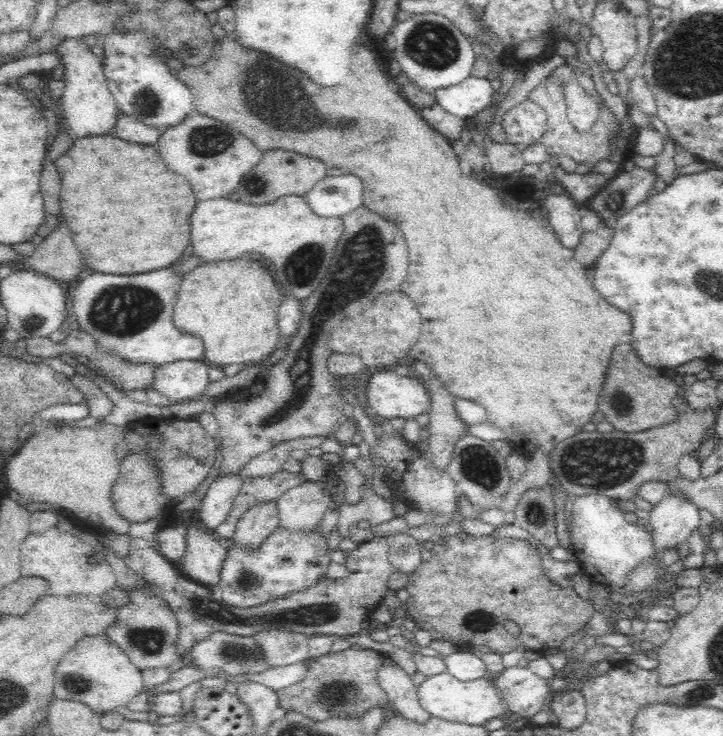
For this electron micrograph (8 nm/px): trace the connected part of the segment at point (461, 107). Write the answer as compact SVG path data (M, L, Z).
M470 76L452 86L435 90L437 104L458 118L466 119L486 108L493 96L492 85L486 77Z

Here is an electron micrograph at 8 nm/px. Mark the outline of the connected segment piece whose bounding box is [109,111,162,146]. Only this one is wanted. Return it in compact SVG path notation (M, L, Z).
M120 111L116 124L114 124L114 128L109 134L128 142L156 146L162 131L156 127L148 126L138 120L126 117L126 114Z

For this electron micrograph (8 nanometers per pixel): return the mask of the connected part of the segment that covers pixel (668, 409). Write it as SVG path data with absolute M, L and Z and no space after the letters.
M628 341L614 348L602 392L604 398L598 402L598 411L615 431L632 433L660 427L676 419L673 401L681 390L674 378L664 374L664 368L644 365Z

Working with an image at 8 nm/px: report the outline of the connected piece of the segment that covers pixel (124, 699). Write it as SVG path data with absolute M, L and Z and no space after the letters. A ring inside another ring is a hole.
M104 634L94 636L85 636L63 657L56 665L53 684L53 698L60 700L80 701L90 707L95 713L106 713L114 711L117 706L125 706L134 696L143 690L143 676L131 662L130 659L122 653L122 649L115 643L110 642Z

